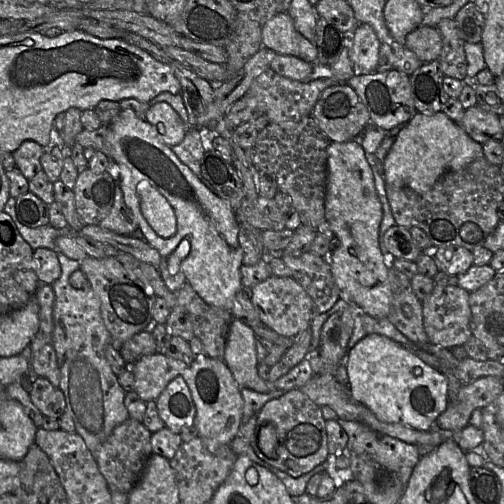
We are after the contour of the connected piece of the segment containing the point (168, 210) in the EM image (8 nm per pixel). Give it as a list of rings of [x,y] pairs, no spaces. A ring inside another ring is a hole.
[[[147,189],[141,198],[141,210],[157,235],[170,238],[176,232],[176,215],[168,200],[155,189]]]

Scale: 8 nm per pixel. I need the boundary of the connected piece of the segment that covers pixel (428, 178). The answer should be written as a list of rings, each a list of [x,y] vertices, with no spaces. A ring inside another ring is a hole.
[[[416,112],[415,115],[398,132],[395,141],[383,161],[383,178],[386,184],[396,187],[407,187],[418,193],[428,192],[435,182],[449,171],[458,171],[483,157],[482,144],[473,140],[467,132],[445,113]]]

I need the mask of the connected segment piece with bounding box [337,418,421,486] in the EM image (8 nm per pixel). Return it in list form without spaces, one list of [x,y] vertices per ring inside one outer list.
[[[339,418],[337,422],[348,435],[347,452],[369,455],[387,472],[395,473],[406,486],[421,458],[418,446],[380,434],[358,421],[348,421]]]

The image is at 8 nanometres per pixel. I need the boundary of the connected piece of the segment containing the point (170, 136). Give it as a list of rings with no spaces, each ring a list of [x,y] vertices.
[[[164,101],[158,102],[148,109],[146,121],[152,126],[158,139],[169,147],[179,144],[187,131],[187,125],[179,114]]]

